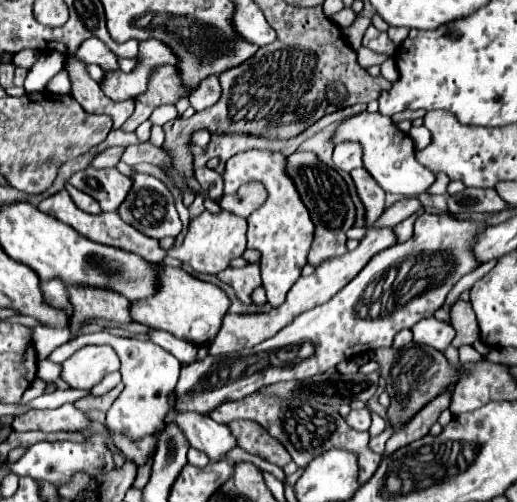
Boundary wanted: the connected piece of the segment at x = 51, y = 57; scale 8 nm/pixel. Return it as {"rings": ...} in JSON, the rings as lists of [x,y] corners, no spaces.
{"rings":[[[58,52],[40,54],[36,64],[28,70],[28,76],[24,80],[24,90],[26,92],[46,90],[46,82],[52,76],[56,76],[60,70],[62,70],[62,56]]]}

